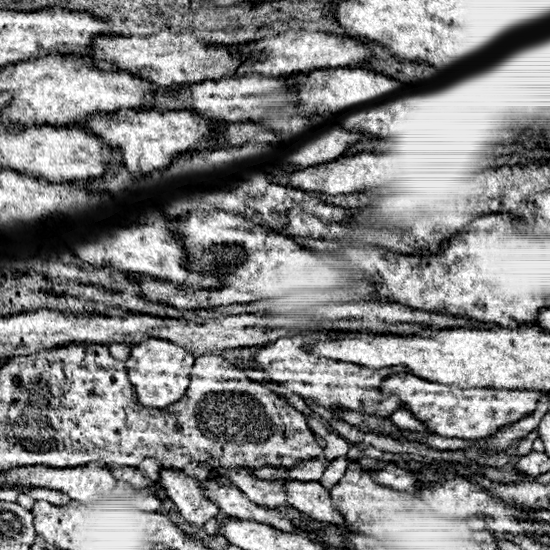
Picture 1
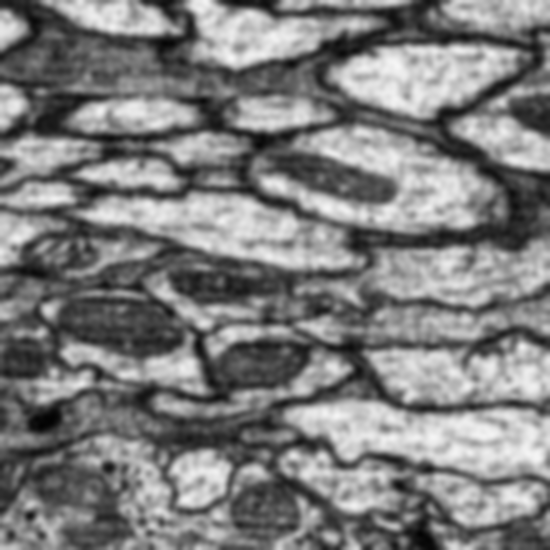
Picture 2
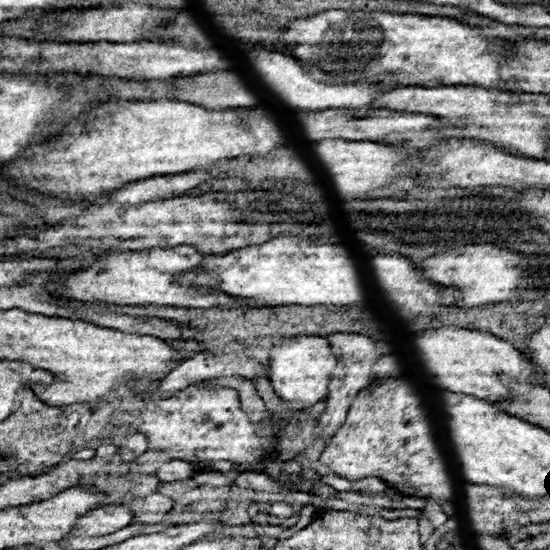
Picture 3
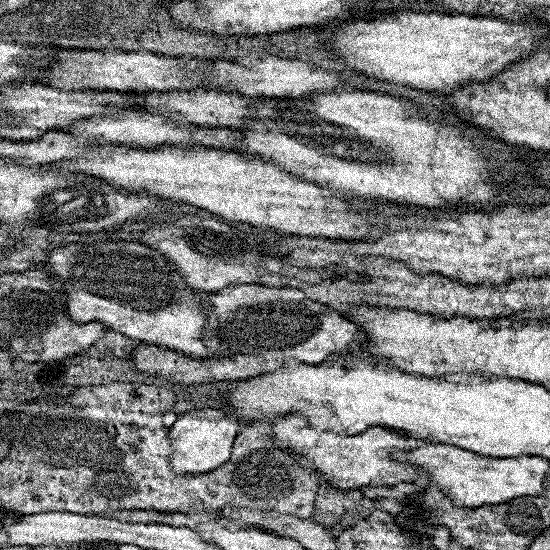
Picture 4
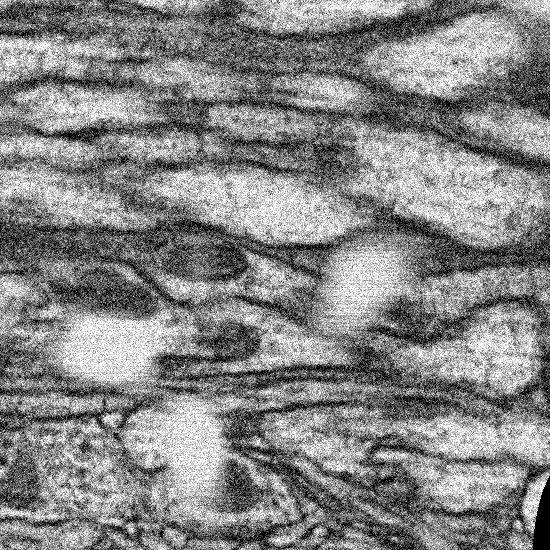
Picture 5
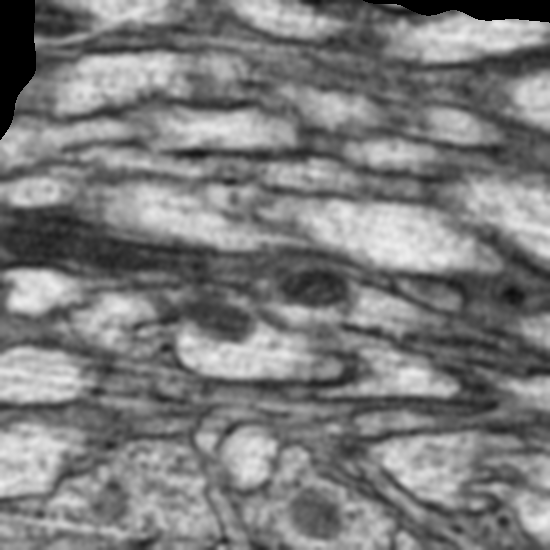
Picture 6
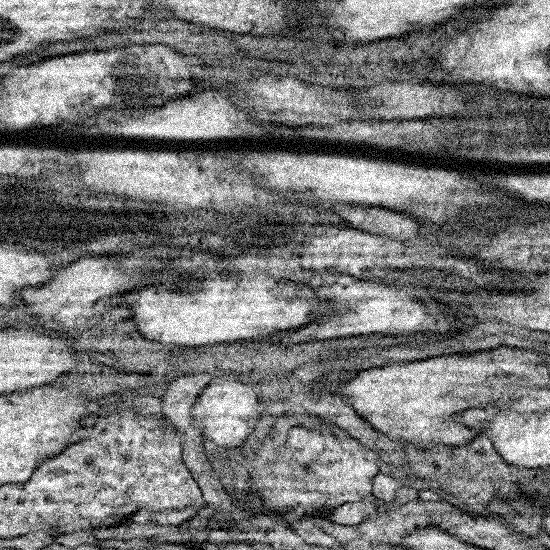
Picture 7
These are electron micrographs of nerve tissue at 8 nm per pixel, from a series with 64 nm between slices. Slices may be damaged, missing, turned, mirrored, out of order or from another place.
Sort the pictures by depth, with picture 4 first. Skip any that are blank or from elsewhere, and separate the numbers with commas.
4, 2, 1, 5, 6, 7, 3

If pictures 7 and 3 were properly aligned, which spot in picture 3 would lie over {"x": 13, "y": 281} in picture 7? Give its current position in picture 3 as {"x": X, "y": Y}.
{"x": 469, "y": 282}

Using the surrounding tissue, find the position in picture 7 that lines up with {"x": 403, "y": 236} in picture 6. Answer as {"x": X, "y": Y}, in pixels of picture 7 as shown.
{"x": 350, "y": 165}

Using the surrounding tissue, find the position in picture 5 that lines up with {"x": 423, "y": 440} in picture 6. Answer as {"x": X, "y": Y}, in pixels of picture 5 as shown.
{"x": 329, "y": 410}

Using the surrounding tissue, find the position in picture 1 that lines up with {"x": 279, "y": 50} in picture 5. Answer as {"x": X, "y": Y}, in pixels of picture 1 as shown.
{"x": 279, "y": 13}

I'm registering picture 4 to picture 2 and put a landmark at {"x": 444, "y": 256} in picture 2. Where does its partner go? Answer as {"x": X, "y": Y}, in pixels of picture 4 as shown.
{"x": 461, "y": 230}

